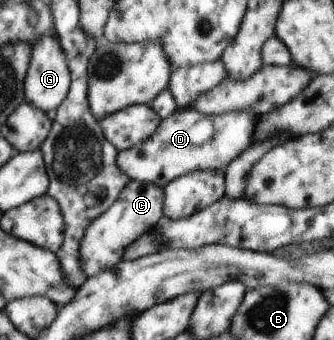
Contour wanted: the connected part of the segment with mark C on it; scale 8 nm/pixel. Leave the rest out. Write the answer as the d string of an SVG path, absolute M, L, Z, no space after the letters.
M131 180L113 205L92 221L83 235L78 260L86 279L116 266L118 261L122 261L124 249L156 227L163 216L163 188Z

